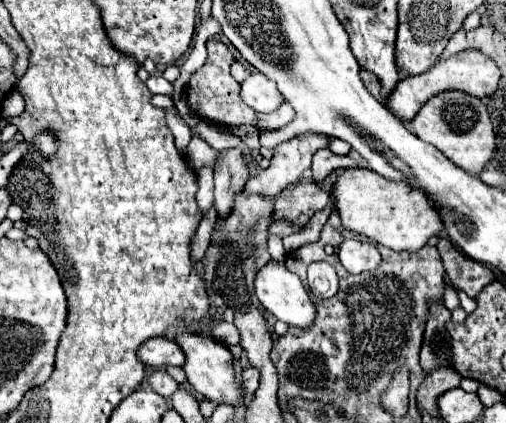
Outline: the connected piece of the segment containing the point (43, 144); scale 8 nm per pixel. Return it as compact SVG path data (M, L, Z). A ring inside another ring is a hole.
M40 133L40 135L36 137L36 147L42 151L44 157L48 157L48 155L54 153L54 149L58 147L58 143L54 141L54 137L52 137L50 133Z

